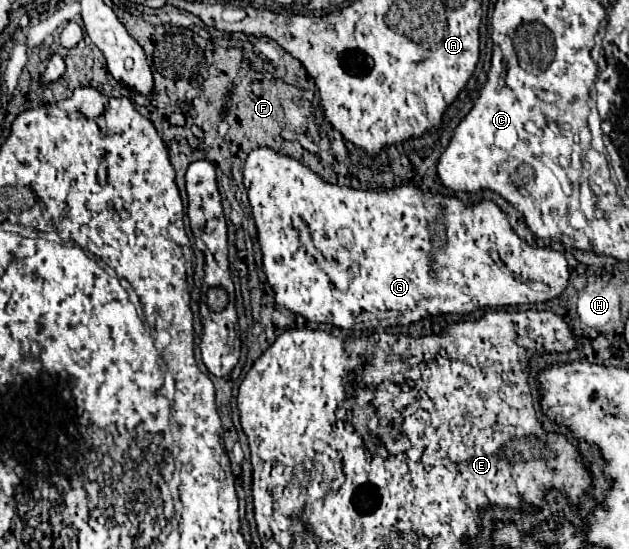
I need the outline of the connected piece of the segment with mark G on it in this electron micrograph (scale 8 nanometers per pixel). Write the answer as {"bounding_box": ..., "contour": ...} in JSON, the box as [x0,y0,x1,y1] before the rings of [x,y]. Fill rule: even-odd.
{"bounding_box":[243,147,570,330],"contour":[[[259,147],[255,151],[249,153],[245,167],[243,167],[243,183],[249,195],[249,203],[251,203],[251,211],[253,211],[253,221],[257,227],[257,235],[259,235],[259,249],[263,253],[263,273],[267,277],[267,283],[271,285],[273,293],[275,293],[275,303],[291,313],[303,315],[307,321],[313,323],[325,323],[325,325],[333,325],[339,329],[359,329],[375,330],[377,328],[386,329],[393,325],[403,327],[403,325],[413,325],[419,323],[423,319],[435,319],[439,315],[469,315],[477,309],[487,309],[487,307],[507,307],[507,305],[537,305],[537,303],[545,303],[549,299],[559,297],[565,287],[569,284],[570,270],[563,253],[553,251],[553,249],[539,249],[539,247],[531,247],[525,241],[521,241],[515,231],[509,227],[507,215],[491,201],[479,201],[475,207],[467,207],[463,205],[457,197],[443,197],[443,195],[429,195],[423,193],[417,187],[399,187],[393,191],[359,191],[359,189],[349,189],[349,187],[339,187],[339,185],[329,185],[325,183],[319,175],[315,175],[311,169],[307,169],[303,163],[283,155],[283,153],[275,153],[267,147]],[[299,217],[311,233],[311,241],[315,245],[315,249],[323,255],[323,259],[331,261],[333,265],[337,265],[337,269],[349,273],[349,285],[345,291],[337,291],[337,287],[333,283],[329,283],[325,271],[321,269],[321,265],[317,263],[315,257],[311,257],[303,245],[297,239],[297,233],[291,225],[291,219]],[[343,231],[349,231],[349,237],[343,235]]]}

